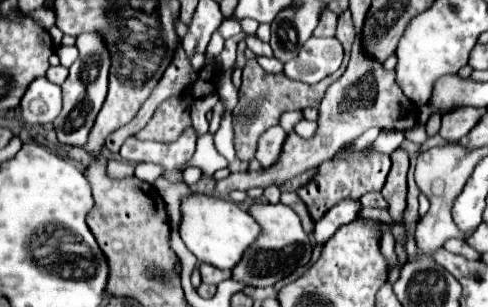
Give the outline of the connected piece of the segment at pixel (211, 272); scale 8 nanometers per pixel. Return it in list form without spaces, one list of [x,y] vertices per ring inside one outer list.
[[[201,263],[199,269],[201,269],[201,279],[207,285],[219,285],[223,279],[231,279],[231,271],[221,271],[209,263]]]

